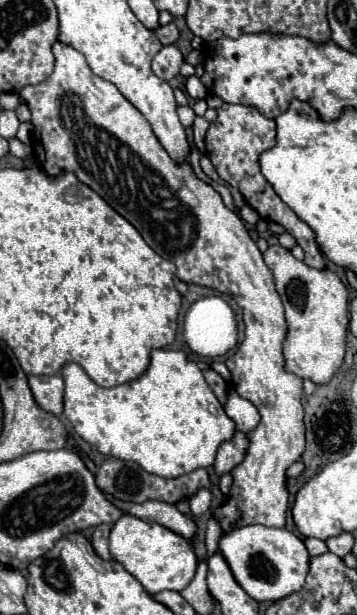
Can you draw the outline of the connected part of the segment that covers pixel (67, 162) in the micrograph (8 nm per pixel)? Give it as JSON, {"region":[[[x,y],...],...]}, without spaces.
{"region":[[[55,42],[55,70],[53,74],[35,84],[25,86],[19,92],[19,98],[27,102],[31,110],[31,124],[35,126],[33,136],[33,150],[37,162],[43,166],[47,174],[59,174],[63,170],[75,172],[77,178],[93,188],[113,210],[117,210],[125,220],[129,220],[143,240],[163,258],[169,258],[177,266],[177,278],[183,282],[195,282],[201,286],[217,288],[219,292],[227,292],[233,300],[243,308],[243,322],[245,322],[245,340],[241,342],[239,350],[225,360],[225,366],[231,372],[233,386],[237,394],[249,400],[261,414],[261,422],[255,430],[247,432],[249,448],[241,464],[231,470],[233,486],[229,492],[229,500],[225,506],[213,510],[217,520],[221,522],[225,532],[245,524],[265,524],[283,528],[285,526],[285,512],[289,494],[285,488],[285,470],[301,458],[305,448],[305,426],[303,426],[303,380],[283,370],[283,340],[287,334],[283,302],[275,290],[273,274],[263,262],[263,256],[249,236],[243,220],[231,212],[217,190],[207,182],[199,180],[185,160],[181,164],[173,162],[157,136],[153,134],[149,122],[143,114],[117,90],[115,84],[95,76],[85,62],[85,56],[77,52],[73,46]]]}

